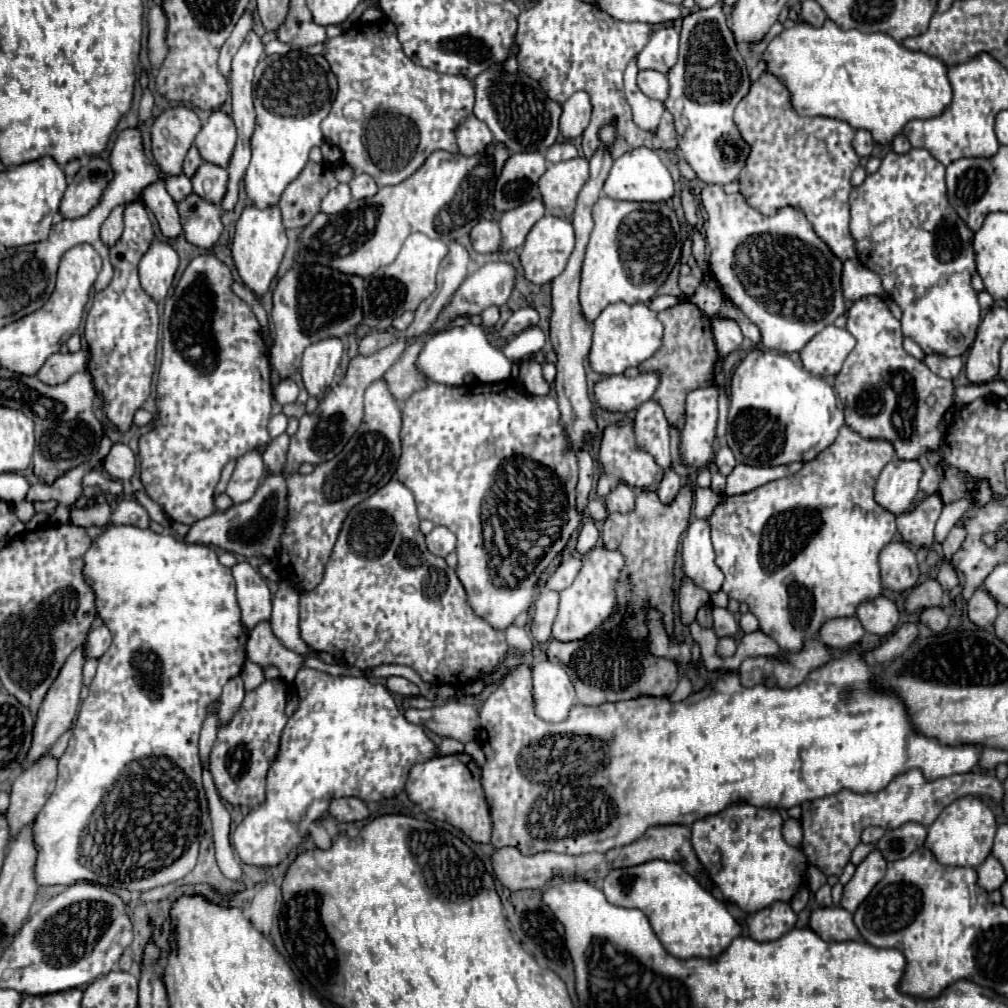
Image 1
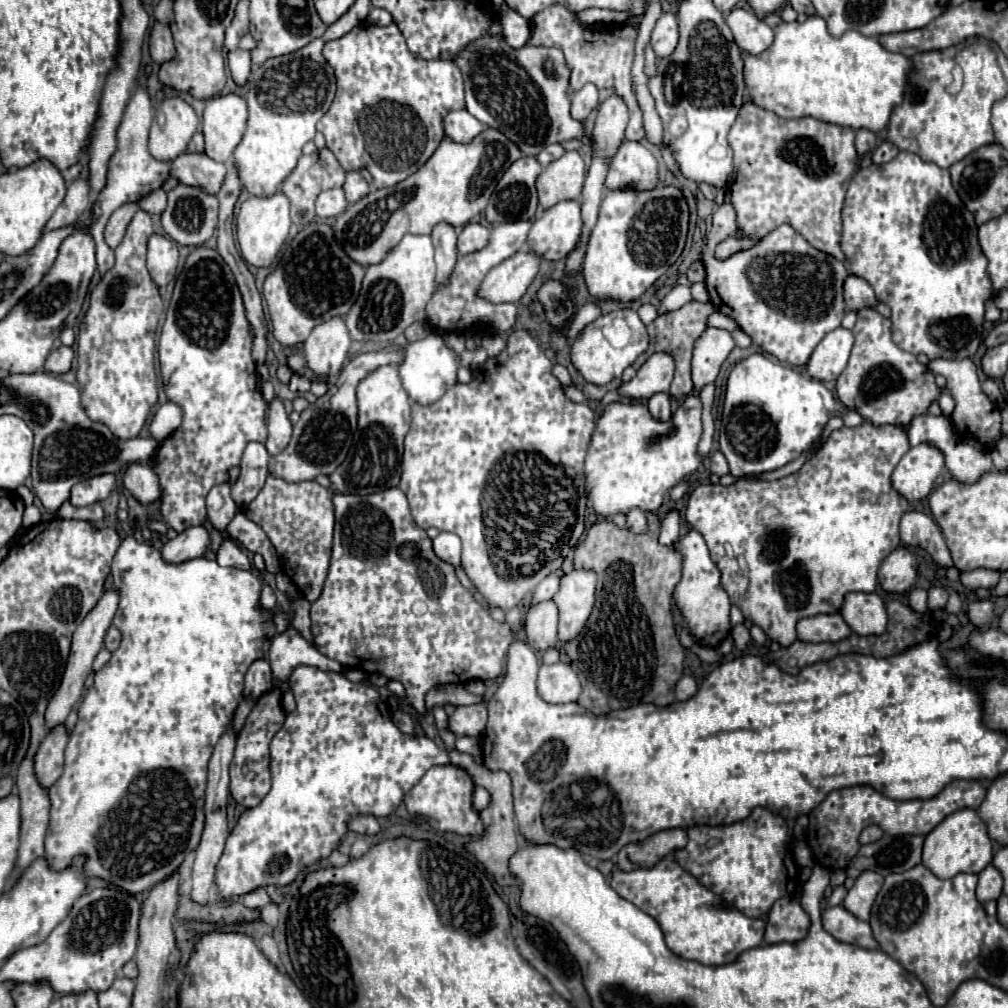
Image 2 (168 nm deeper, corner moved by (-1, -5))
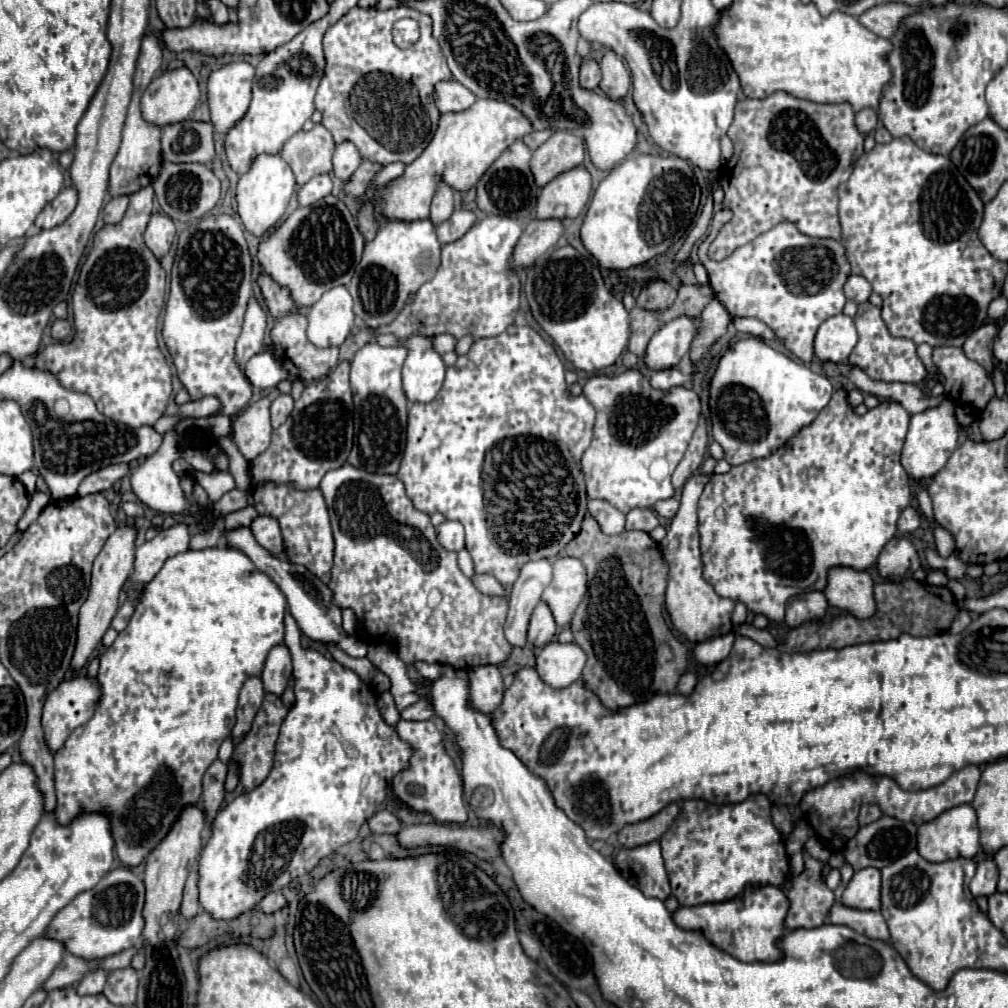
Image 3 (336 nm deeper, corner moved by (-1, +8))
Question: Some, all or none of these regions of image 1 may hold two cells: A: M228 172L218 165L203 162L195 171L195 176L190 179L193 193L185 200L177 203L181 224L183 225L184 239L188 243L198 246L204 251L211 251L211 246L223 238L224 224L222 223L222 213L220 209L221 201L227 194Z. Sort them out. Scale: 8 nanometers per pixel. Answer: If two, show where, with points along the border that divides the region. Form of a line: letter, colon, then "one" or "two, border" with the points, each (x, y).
A: two, border (193, 193), (206, 201), (219, 207)

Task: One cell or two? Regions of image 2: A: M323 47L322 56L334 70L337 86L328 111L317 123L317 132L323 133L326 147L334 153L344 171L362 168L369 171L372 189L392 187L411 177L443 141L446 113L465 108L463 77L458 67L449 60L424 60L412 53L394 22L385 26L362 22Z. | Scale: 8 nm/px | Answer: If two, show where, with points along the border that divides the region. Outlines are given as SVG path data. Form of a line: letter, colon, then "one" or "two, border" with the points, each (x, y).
A: one

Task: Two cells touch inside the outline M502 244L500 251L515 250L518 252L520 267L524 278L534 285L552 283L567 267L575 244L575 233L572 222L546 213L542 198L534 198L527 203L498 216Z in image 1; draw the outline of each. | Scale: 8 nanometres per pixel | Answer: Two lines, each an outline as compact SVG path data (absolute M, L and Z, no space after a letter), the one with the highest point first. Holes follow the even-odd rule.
M540 197L499 214L498 221L502 237L500 251L503 253L506 253L506 250L519 252L531 228L544 216L546 216L546 210Z
M546 213L527 234L525 244L519 250L519 263L524 271L524 278L534 285L552 283L567 267L567 262L574 250L575 233L572 222Z

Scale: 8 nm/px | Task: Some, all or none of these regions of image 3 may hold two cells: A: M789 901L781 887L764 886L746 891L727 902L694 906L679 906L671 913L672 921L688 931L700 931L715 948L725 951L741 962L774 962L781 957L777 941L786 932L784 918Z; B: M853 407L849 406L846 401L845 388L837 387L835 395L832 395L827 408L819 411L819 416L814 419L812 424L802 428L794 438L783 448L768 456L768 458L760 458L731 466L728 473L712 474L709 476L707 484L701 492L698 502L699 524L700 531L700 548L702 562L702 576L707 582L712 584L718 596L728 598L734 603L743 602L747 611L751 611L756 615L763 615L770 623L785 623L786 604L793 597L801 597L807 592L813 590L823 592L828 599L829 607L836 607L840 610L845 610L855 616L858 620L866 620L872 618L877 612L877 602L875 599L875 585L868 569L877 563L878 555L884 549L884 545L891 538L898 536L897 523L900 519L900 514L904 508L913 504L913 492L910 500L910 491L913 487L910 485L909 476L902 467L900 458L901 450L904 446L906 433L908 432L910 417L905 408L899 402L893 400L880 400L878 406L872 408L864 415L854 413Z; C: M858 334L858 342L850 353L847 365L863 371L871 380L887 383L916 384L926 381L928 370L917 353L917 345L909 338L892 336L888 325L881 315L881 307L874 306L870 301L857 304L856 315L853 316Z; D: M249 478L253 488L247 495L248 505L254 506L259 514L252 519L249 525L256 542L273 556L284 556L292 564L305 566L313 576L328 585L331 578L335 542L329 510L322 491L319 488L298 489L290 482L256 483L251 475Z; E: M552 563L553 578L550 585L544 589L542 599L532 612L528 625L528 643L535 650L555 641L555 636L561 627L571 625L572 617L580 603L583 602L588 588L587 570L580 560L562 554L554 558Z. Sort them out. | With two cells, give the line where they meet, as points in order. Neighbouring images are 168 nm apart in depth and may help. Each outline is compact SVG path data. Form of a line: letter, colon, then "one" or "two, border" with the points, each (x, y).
A: one
B: two, border (867, 571), (846, 566), (834, 566), (827, 573), (827, 585), (823, 593)
C: one
D: two, border (259, 515), (270, 515), (277, 522), (281, 533), (284, 555)
E: two, border (541, 601), (543, 600), (547, 604), (555, 622), (560, 627)

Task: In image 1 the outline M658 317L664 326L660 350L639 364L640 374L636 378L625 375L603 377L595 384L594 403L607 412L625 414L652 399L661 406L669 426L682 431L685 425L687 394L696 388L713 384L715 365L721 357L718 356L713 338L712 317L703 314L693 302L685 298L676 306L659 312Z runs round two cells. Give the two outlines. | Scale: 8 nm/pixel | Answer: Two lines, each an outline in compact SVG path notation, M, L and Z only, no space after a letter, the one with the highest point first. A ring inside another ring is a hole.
M685 298L676 306L659 312L658 317L664 326L663 344L656 354L639 364L638 369L640 373L657 374L659 384L652 400L661 406L669 426L682 431L687 394L713 384L715 365L721 357L713 338L712 317L703 314L693 302Z
M640 373L636 378L603 377L595 384L594 403L607 412L625 414L652 399L658 384L659 378L654 373Z

